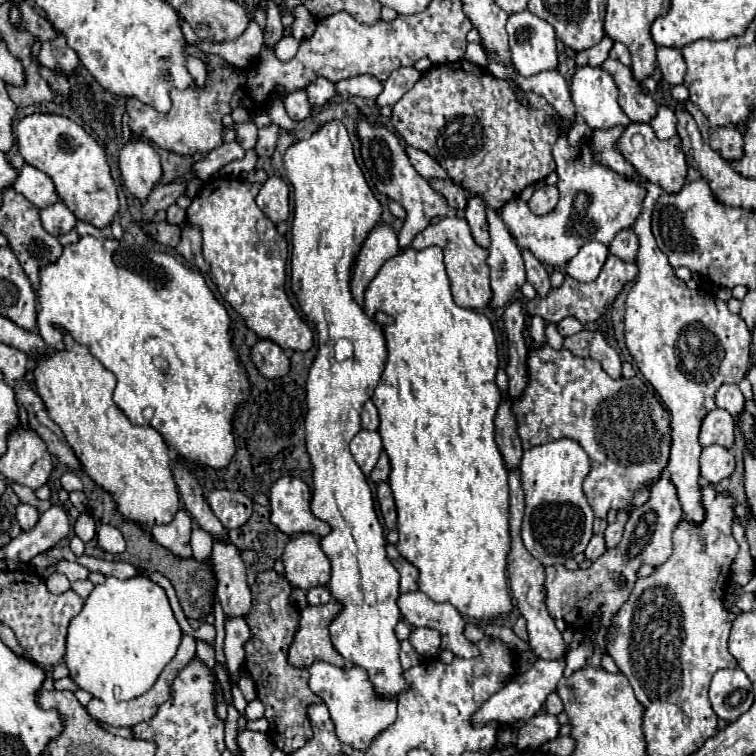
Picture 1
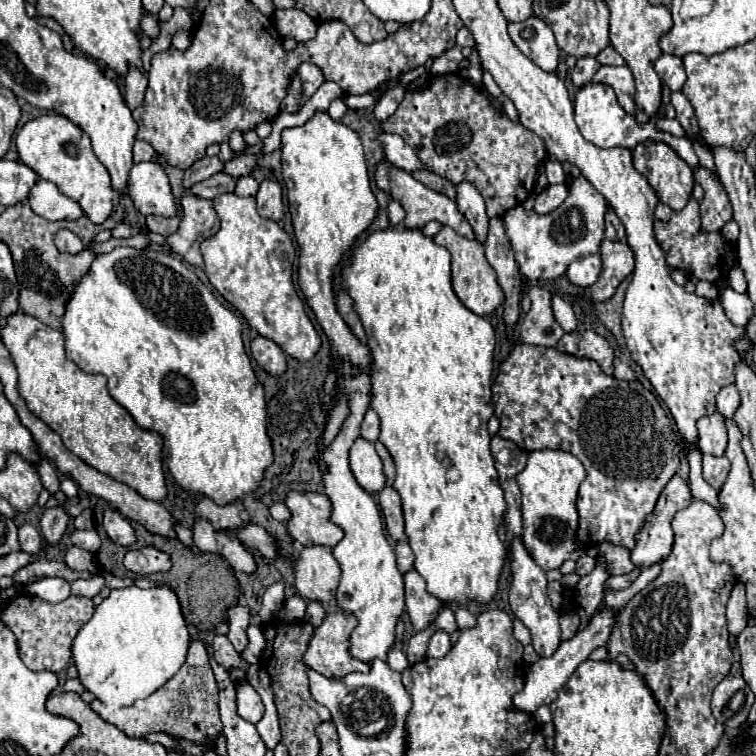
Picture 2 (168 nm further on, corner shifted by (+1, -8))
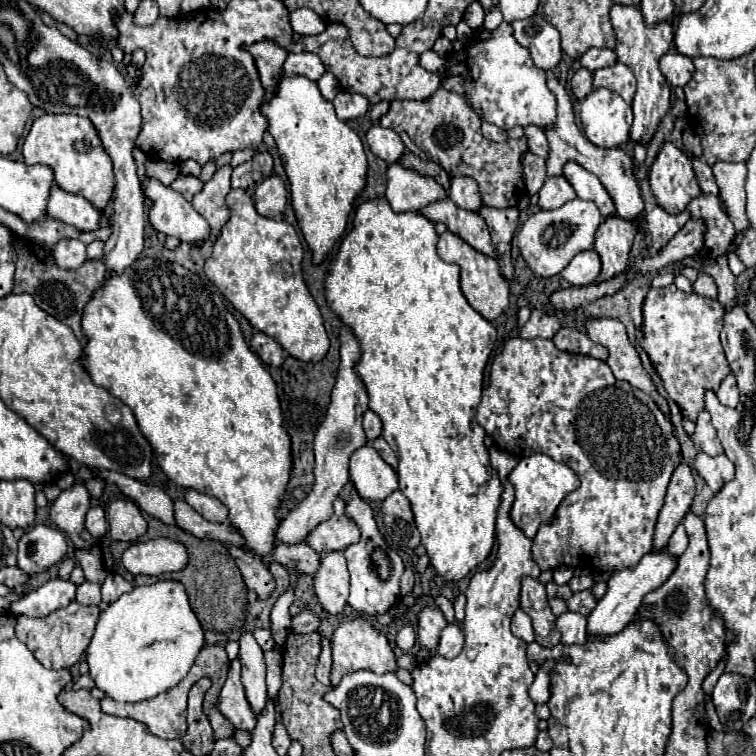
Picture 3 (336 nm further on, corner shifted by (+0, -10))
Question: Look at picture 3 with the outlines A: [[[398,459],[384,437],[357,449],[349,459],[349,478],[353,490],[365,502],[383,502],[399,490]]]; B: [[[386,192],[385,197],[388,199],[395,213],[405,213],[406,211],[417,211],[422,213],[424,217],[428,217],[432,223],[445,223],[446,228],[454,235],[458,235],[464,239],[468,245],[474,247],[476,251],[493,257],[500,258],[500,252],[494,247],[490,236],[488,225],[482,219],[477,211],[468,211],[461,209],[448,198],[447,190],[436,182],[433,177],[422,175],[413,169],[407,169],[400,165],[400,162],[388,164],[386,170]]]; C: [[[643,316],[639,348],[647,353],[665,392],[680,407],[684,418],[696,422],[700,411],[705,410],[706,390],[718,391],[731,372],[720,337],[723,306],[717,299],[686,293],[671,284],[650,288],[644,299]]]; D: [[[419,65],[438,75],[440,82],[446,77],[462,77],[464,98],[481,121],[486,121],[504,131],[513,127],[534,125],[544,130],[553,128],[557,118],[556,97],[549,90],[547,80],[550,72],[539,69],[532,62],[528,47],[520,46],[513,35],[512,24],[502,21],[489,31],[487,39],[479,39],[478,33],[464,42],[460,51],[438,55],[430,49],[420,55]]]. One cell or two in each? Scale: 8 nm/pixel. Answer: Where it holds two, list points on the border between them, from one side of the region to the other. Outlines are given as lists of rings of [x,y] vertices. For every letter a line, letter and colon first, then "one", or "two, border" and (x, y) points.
A: two, border (371, 444), (382, 457), (394, 469)
B: two, border (447, 198), (430, 202), (420, 211)
C: one
D: one

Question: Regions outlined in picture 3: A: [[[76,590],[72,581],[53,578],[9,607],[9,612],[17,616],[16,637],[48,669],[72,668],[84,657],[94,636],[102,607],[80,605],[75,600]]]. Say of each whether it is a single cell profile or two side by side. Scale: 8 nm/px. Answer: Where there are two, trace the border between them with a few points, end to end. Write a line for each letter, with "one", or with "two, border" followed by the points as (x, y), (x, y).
A: two, border (74, 600), (45, 616), (35, 617), (25, 614), (17, 616)

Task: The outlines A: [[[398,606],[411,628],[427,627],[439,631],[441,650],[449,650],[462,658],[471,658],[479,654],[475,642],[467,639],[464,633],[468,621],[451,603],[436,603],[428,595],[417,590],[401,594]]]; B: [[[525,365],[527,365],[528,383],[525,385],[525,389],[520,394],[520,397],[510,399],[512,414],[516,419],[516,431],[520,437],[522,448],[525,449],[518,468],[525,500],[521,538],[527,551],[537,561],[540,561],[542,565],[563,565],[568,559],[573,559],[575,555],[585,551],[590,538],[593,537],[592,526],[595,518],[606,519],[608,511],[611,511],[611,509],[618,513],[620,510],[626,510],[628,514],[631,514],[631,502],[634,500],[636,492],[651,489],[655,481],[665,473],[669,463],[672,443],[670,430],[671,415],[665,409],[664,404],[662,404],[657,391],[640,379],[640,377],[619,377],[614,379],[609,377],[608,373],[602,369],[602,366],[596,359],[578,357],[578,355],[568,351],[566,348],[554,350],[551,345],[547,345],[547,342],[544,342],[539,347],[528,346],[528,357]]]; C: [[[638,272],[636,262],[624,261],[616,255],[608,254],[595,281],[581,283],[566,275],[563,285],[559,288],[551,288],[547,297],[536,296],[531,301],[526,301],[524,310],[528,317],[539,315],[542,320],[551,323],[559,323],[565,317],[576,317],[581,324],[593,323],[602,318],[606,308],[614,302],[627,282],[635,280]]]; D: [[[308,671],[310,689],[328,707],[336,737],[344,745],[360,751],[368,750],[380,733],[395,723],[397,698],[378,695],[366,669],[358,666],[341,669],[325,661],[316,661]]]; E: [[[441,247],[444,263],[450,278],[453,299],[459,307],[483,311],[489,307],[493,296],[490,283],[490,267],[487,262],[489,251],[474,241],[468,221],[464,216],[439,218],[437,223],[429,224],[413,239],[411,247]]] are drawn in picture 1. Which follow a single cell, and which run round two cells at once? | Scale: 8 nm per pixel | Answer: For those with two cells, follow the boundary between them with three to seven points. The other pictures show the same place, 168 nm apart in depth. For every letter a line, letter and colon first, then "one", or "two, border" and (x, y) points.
A: one
B: two, border (525, 450), (551, 439), (567, 437), (575, 440), (590, 462), (582, 490), (595, 517)
C: one
D: one
E: one

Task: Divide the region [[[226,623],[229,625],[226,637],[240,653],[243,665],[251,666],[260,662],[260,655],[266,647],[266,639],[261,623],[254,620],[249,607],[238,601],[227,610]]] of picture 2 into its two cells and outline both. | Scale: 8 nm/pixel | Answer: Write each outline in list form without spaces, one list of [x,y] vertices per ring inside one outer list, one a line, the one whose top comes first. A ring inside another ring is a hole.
[[[240,601],[227,610],[226,623],[229,625],[229,632],[226,634],[226,637],[229,638],[229,641],[231,641],[233,647],[235,647],[235,650],[239,653],[241,653],[247,645],[248,637],[246,630],[253,620],[254,617],[252,613],[250,613],[249,607],[246,607],[246,605]]]
[[[253,620],[253,622],[248,625],[246,635],[248,642],[245,649],[240,653],[240,656],[243,665],[251,666],[254,665],[254,663],[260,662],[260,655],[266,647],[266,639],[263,635],[261,623]]]

